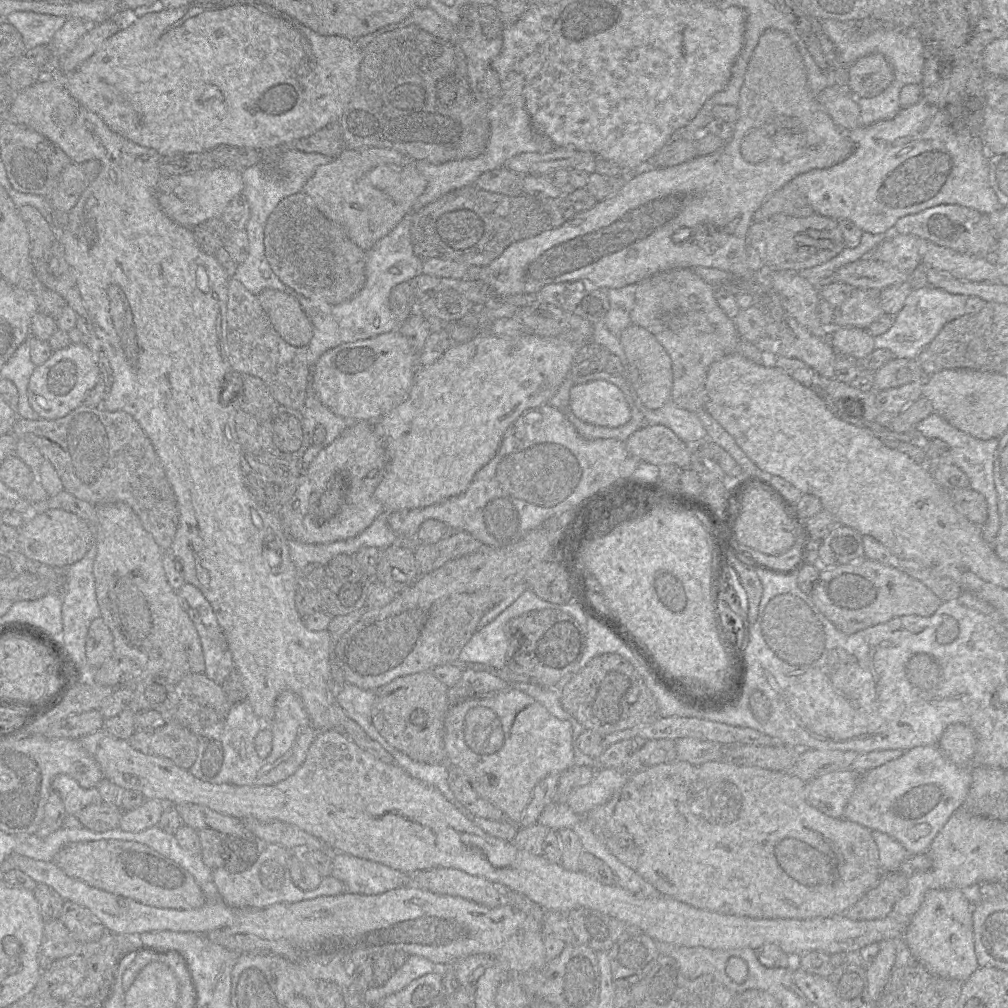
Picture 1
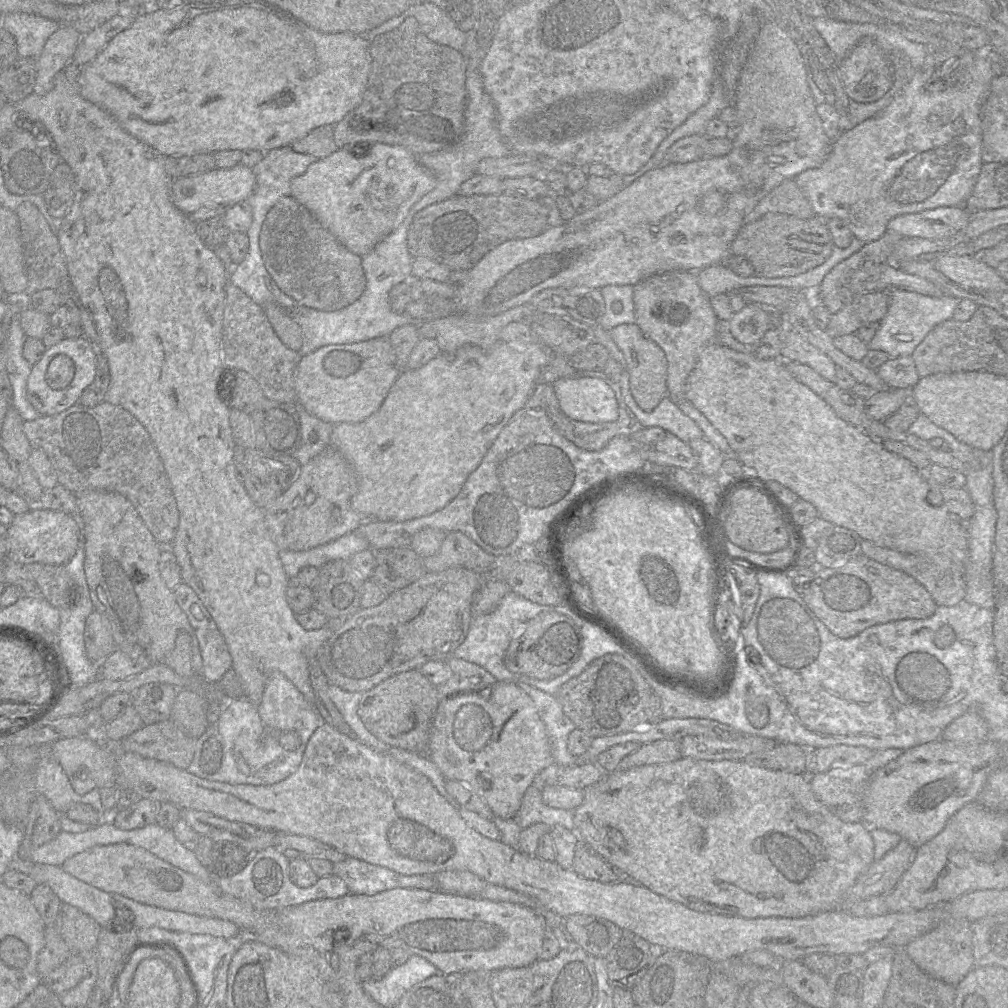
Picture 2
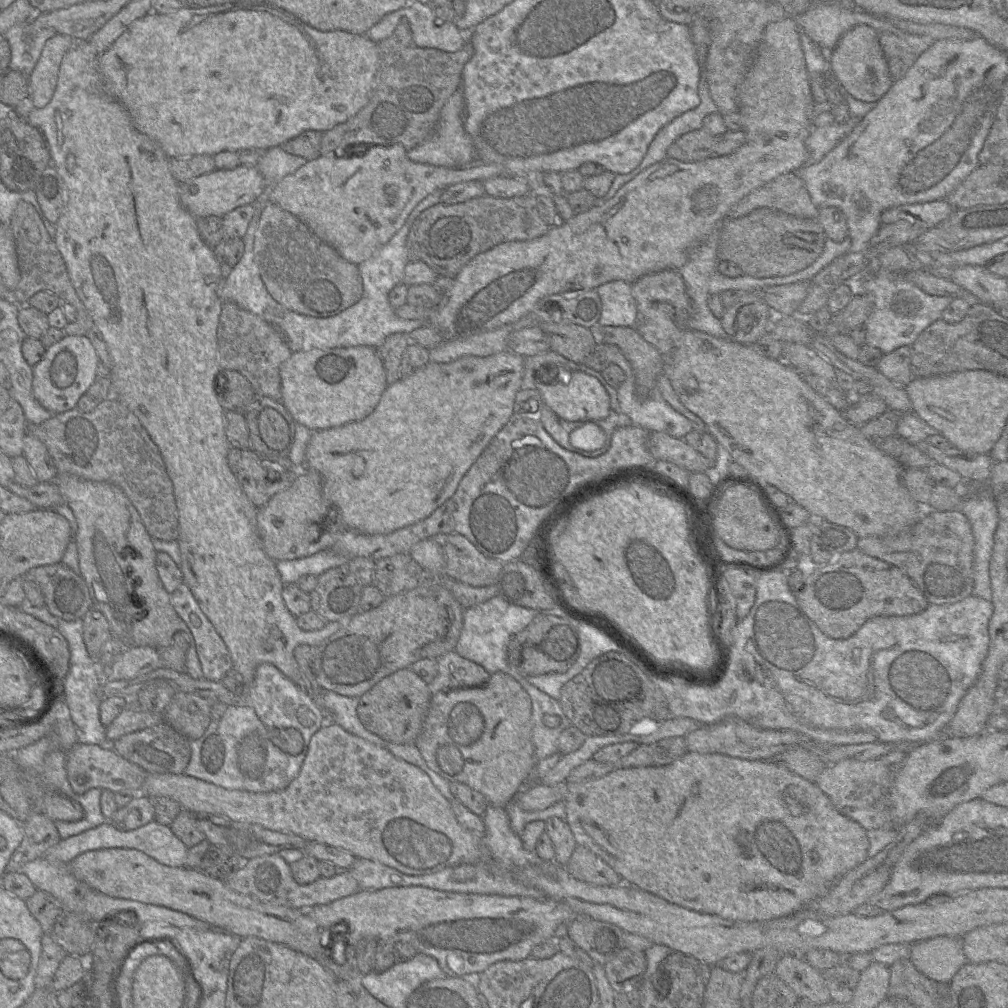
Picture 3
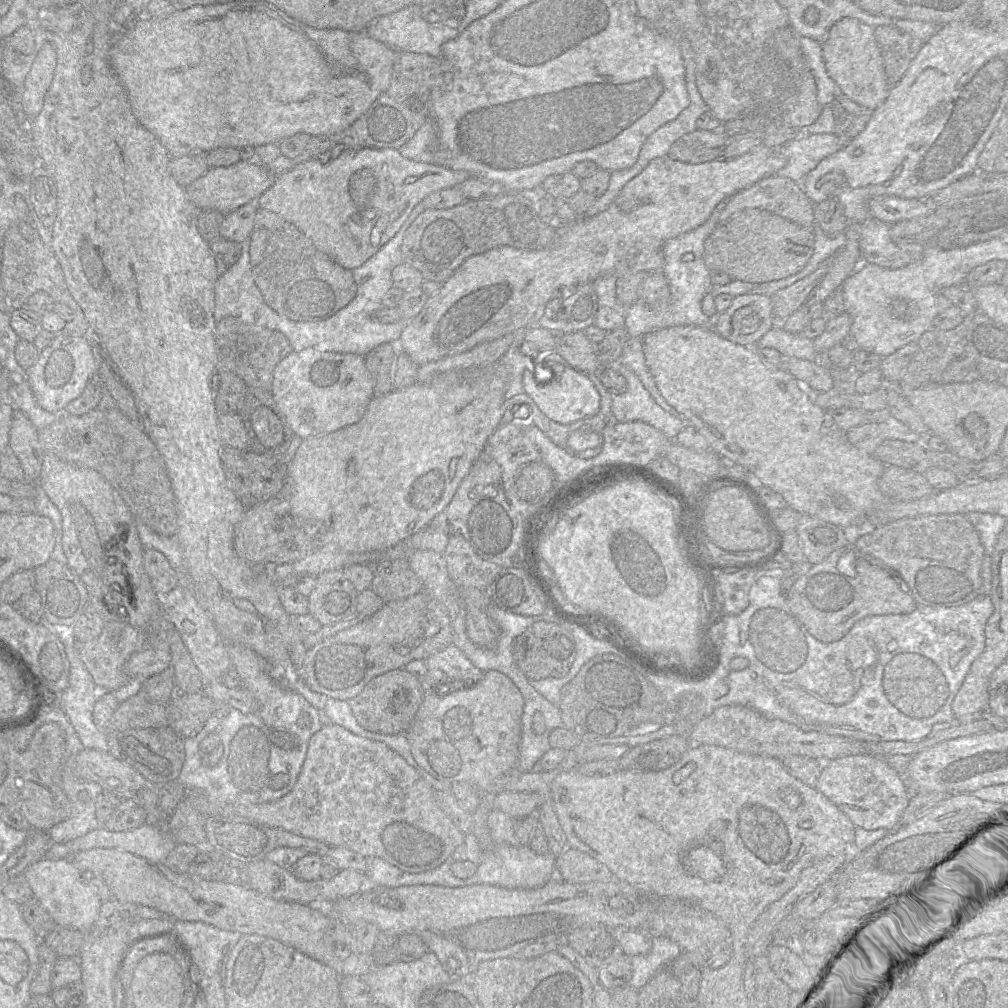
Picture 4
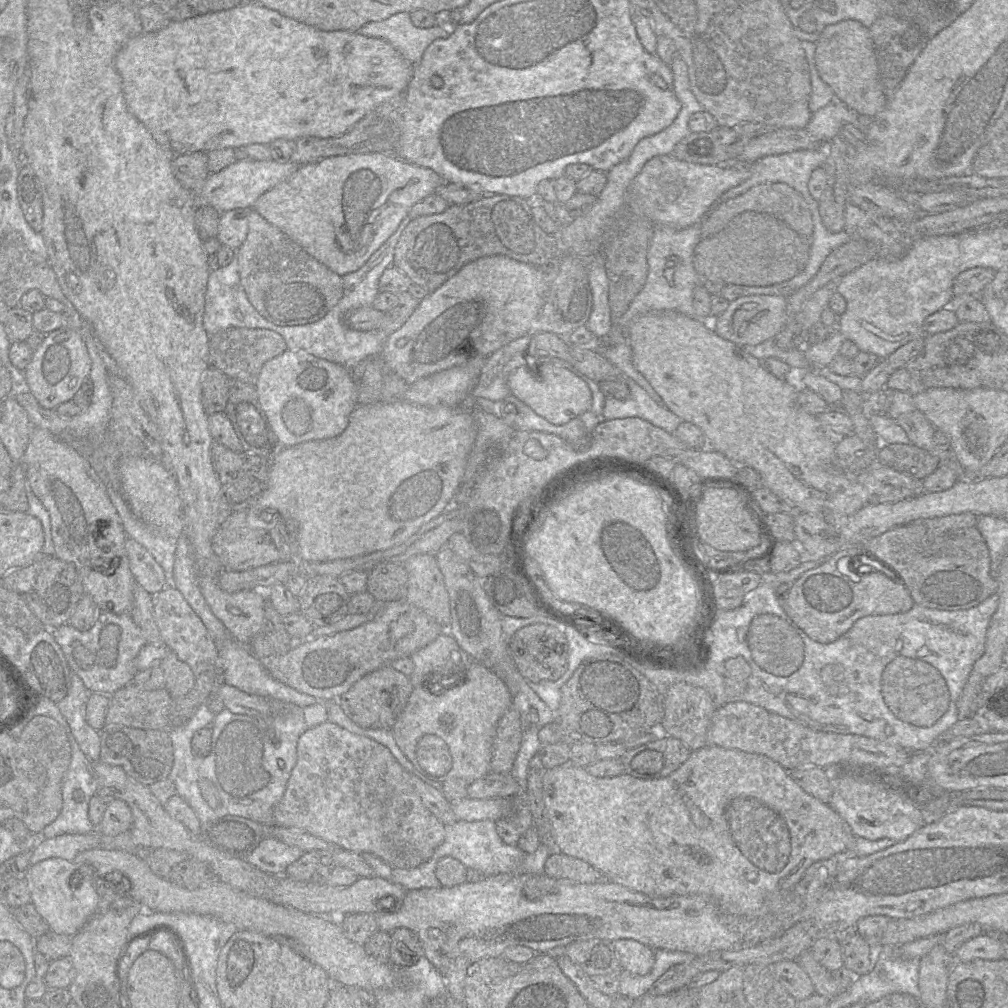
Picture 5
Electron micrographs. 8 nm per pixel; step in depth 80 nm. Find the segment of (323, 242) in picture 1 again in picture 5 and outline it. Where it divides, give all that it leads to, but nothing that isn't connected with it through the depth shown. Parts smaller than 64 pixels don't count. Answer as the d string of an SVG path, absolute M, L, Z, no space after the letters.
M255 209L248 218L245 241L235 250L240 282L248 300L268 321L281 325L304 325L322 319L343 295L341 276L308 254Z

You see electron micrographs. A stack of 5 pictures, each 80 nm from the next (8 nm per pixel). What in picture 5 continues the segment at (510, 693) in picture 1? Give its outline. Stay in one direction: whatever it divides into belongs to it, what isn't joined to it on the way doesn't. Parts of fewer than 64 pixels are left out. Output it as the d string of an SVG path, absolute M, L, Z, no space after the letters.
M472 661L465 674L466 680L459 686L460 679L445 683L431 679L424 687L413 683L409 700L391 728L397 745L414 768L439 783L451 778L472 782L491 772L496 726L512 705L507 685L492 670Z

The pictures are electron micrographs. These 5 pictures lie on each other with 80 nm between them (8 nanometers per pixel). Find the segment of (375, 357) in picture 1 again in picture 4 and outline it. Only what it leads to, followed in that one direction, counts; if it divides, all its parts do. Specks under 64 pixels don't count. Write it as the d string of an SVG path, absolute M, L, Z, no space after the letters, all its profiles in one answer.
M305 348L291 351L277 364L270 392L287 425L306 439L358 422L374 397L374 380L365 365L365 356Z

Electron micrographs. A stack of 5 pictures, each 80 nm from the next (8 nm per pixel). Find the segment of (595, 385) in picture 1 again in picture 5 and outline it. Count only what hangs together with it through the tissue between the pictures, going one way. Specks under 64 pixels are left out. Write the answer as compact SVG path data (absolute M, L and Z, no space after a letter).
M551 362L537 363L534 370L529 366L519 367L509 374L507 384L511 395L555 425L568 423L586 412L592 404L592 394L587 383L567 368Z

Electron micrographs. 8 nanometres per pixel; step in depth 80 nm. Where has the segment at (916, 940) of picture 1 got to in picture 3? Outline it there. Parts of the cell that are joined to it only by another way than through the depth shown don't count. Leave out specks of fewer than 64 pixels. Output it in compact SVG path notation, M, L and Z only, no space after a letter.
M938 936L911 945L909 958L915 968L941 985L949 985L958 970L967 963L960 937Z

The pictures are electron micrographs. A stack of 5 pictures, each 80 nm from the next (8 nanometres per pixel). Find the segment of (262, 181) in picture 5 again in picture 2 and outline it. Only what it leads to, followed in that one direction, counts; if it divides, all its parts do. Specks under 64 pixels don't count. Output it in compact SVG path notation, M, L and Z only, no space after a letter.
M239 163L232 168L215 168L209 172L176 178L171 183L173 204L195 223L223 216L235 204L247 200L254 192L256 178L251 168Z

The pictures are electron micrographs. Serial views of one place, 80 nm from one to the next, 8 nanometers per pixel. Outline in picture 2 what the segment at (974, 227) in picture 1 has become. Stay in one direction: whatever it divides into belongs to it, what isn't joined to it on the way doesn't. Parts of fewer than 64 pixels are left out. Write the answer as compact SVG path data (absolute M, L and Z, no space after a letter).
M942 206L919 212L900 214L888 223L888 229L903 237L942 239L963 229L971 211L964 206Z

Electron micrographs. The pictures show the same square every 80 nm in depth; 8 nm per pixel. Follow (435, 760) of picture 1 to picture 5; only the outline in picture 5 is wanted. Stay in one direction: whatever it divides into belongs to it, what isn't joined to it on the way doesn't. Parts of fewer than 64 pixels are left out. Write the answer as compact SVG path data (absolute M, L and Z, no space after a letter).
M384 665L363 676L336 700L344 713L360 727L391 730L405 708L412 691L413 685L409 677L390 665Z

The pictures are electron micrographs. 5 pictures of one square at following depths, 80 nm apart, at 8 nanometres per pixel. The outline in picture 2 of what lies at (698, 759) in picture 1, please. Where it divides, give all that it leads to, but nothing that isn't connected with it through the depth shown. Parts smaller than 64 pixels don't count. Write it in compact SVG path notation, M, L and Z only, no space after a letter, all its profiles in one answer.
M705 735L685 736L680 740L682 757L701 760L742 761L747 755L769 750L777 741L756 735L739 735L732 740L723 740Z

